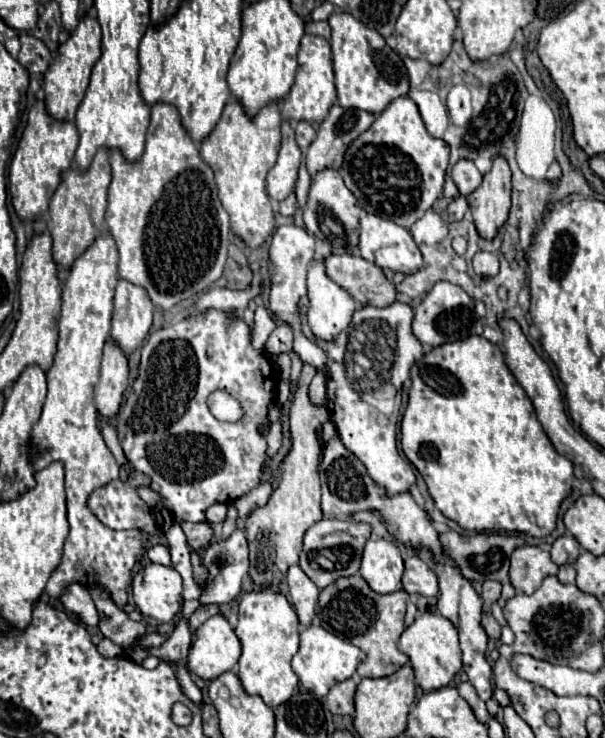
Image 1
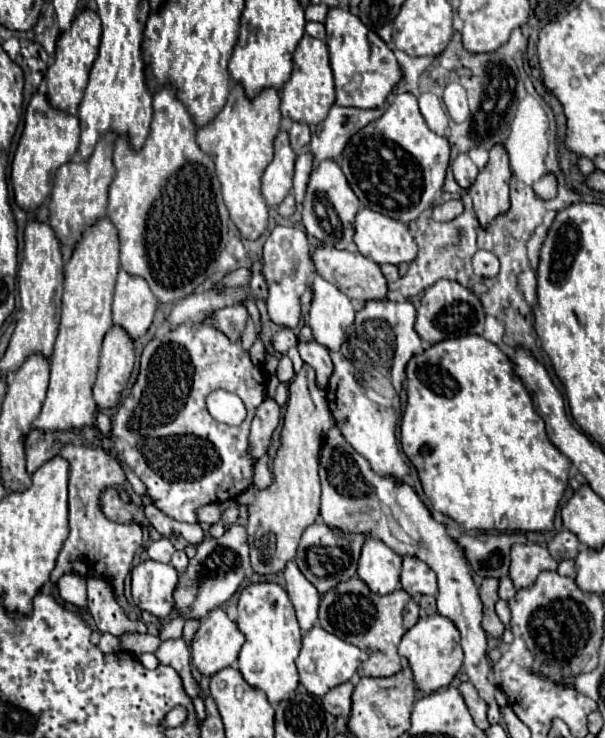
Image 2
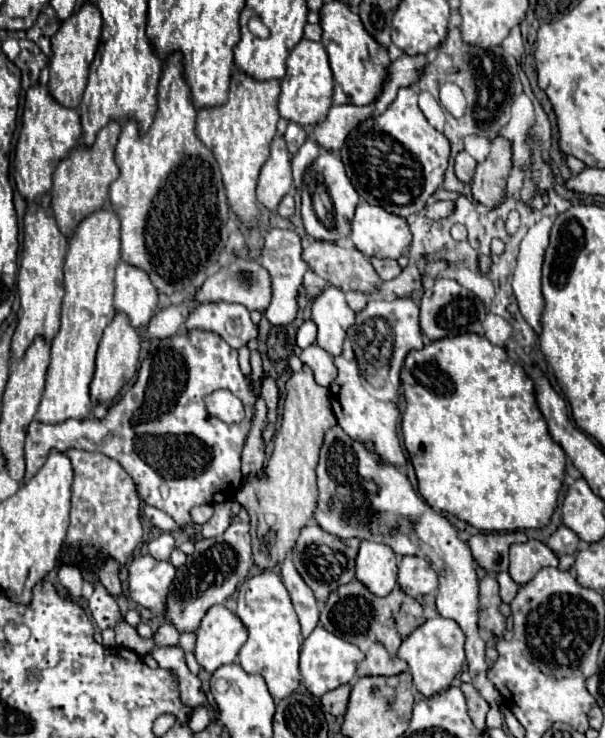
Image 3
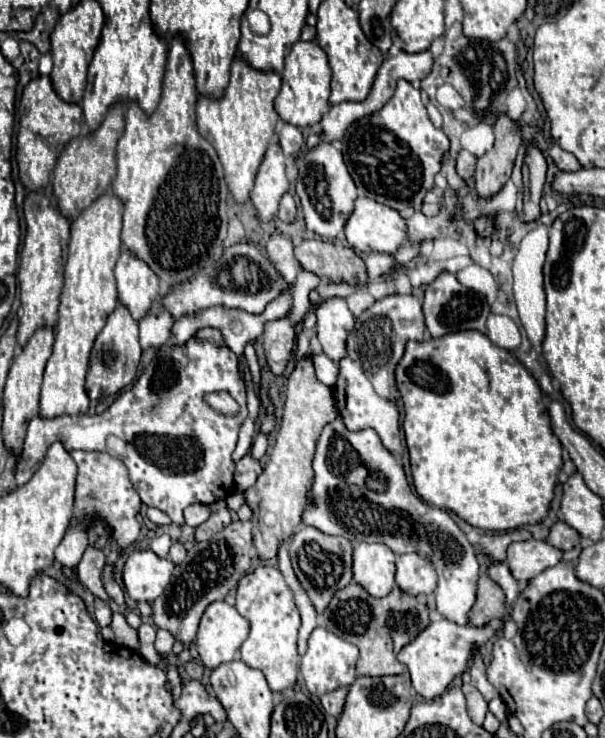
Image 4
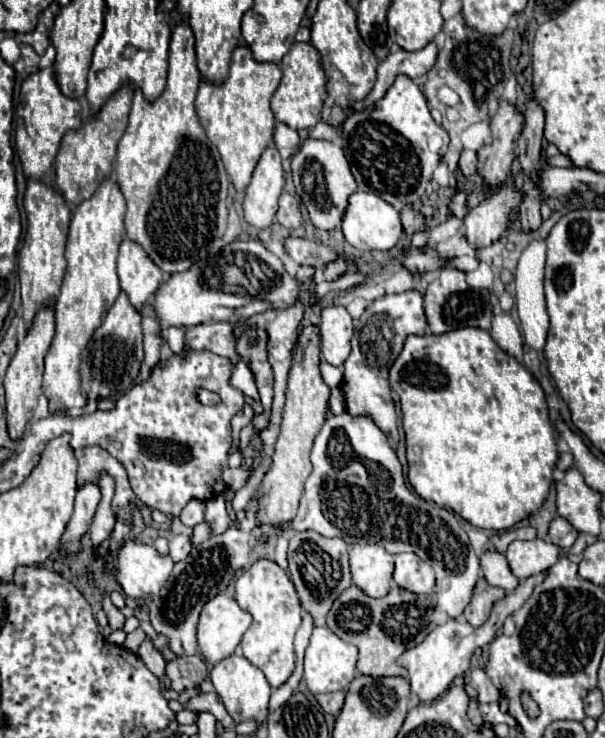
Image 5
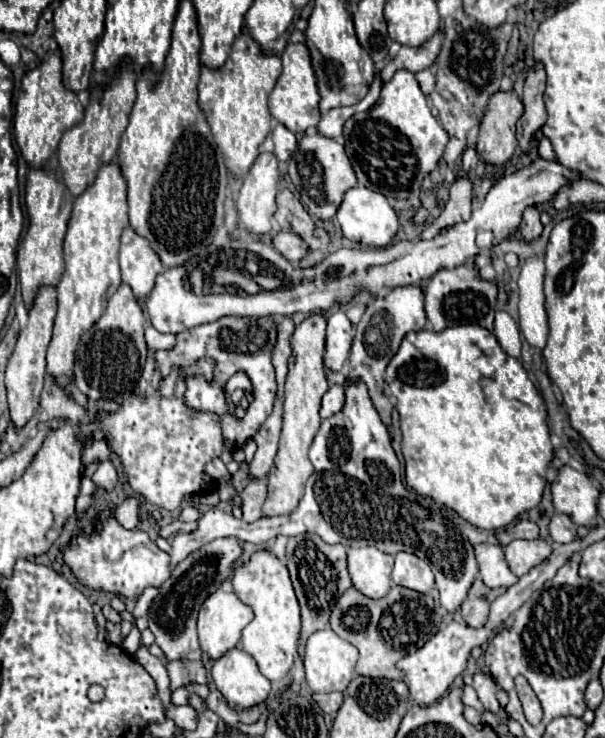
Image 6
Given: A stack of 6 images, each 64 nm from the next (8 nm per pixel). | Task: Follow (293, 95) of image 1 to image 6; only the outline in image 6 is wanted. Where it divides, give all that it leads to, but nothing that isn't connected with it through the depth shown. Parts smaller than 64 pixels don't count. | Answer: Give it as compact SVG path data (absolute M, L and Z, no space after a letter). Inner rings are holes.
M288 44L282 54L282 74L278 76L276 86L268 96L272 118L284 124L294 134L302 134L308 128L316 128L316 124L320 122L318 102L320 102L320 96L316 90L316 78L312 74L308 48L304 44Z

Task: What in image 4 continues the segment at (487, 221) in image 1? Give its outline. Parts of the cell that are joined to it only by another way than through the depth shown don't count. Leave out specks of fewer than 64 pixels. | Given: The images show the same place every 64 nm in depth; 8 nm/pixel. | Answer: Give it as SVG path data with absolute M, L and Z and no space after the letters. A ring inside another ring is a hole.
M500 114L494 124L494 148L478 158L476 164L476 190L482 198L494 196L512 174L512 166L520 144L530 138L532 128L514 122L508 114Z

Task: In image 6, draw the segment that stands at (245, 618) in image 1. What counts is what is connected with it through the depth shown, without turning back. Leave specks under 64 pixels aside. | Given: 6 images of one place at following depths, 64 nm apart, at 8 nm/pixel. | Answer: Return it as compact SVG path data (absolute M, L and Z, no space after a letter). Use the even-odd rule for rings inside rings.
M258 550L248 558L248 562L234 568L232 584L240 600L250 604L254 610L254 620L242 630L240 646L256 658L260 672L268 680L276 682L286 678L294 664L296 642L300 636L300 606L292 590L286 564L270 550Z

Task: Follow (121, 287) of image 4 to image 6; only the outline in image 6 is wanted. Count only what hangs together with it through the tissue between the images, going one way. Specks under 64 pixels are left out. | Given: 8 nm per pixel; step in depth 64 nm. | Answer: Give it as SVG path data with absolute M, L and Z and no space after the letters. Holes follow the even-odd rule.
M132 226L124 228L122 232L122 246L120 246L120 270L122 282L126 282L136 298L146 298L154 286L154 278L166 266L162 264L160 256L150 248L150 242L136 234Z

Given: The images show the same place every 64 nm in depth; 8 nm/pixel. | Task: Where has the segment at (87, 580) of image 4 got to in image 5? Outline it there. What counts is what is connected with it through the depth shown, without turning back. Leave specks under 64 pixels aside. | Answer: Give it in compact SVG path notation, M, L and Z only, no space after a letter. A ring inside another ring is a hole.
M106 598L104 600L104 612L106 612L106 616L108 616L108 624L110 624L110 628L112 630L116 630L116 628L122 628L122 624L124 624L124 616L120 614L120 610L110 602L110 598Z

